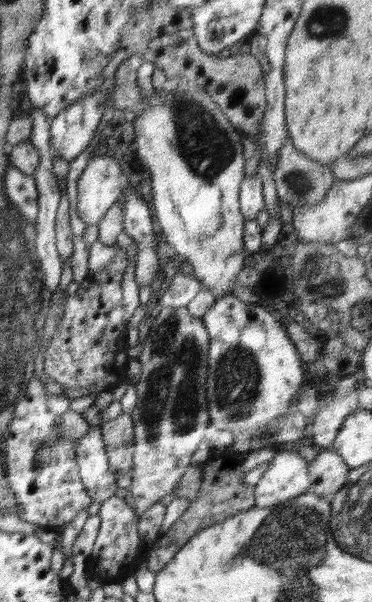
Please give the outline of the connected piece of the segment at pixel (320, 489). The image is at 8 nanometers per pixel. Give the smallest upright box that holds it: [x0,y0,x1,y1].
[308,450,350,501]

